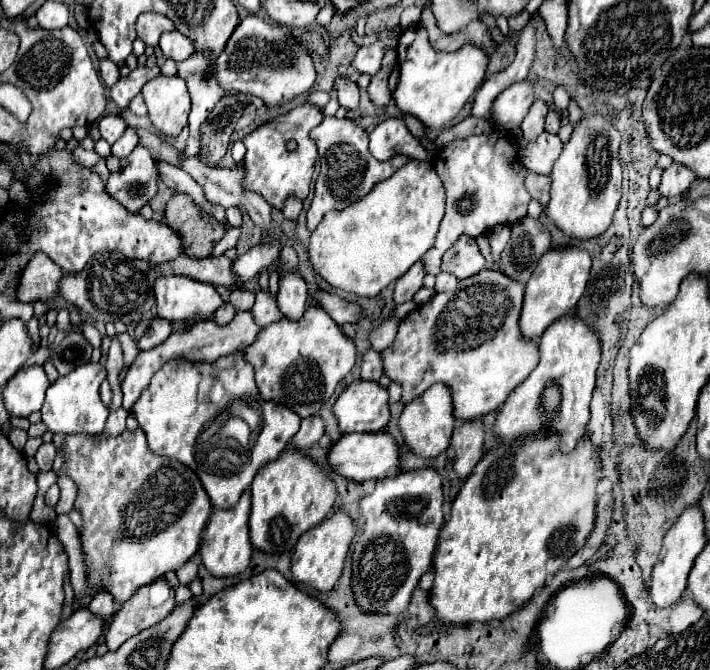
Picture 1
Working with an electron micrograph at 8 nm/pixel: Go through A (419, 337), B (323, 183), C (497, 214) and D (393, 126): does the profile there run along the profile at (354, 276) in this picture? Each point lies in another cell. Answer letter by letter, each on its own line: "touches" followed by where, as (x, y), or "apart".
A: apart
B: touches (361, 199)
C: touches (444, 207)
D: touches (420, 159)

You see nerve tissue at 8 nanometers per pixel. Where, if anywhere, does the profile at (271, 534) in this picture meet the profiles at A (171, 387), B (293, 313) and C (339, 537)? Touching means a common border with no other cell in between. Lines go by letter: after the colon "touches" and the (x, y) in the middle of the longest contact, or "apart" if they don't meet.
A: touches (264, 465)
B: apart
C: touches (309, 529)

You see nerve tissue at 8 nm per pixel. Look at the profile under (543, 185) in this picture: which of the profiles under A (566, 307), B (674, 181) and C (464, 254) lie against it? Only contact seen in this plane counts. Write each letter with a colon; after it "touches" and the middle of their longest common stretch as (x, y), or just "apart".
A: apart
B: apart
C: apart

